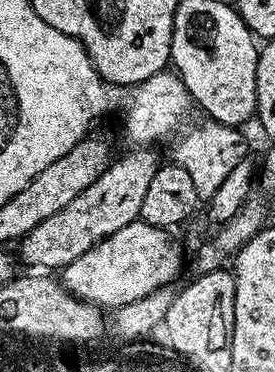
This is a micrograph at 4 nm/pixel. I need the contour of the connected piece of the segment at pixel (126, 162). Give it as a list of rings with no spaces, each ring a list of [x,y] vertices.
[[[138,146],[138,147],[135,147],[135,149],[136,149],[135,152],[124,153],[123,156],[119,158],[119,160],[117,157],[117,159],[115,159],[113,163],[111,163],[110,167],[104,170],[104,174],[100,174],[100,178],[96,178],[96,182],[92,182],[92,186],[88,186],[88,190],[84,190],[84,194],[76,194],[76,198],[72,198],[72,202],[68,202],[68,206],[64,206],[64,210],[59,210],[57,214],[52,214],[52,218],[44,218],[44,222],[40,222],[40,226],[36,226],[36,230],[28,230],[28,234],[26,236],[23,236],[20,243],[17,245],[17,248],[19,247],[18,248],[19,253],[17,252],[17,255],[20,257],[20,260],[21,260],[20,255],[22,255],[23,262],[26,264],[31,264],[31,266],[34,267],[31,269],[34,269],[34,270],[54,270],[50,268],[55,268],[55,270],[61,270],[63,268],[66,268],[72,262],[76,262],[76,258],[80,258],[80,254],[88,254],[88,250],[92,250],[93,248],[95,248],[95,246],[97,246],[99,242],[102,241],[104,238],[108,238],[112,234],[116,234],[116,230],[124,230],[124,226],[128,226],[134,220],[139,219],[139,217],[141,217],[141,214],[142,214],[142,207],[144,206],[144,194],[148,194],[148,186],[149,184],[152,183],[152,178],[156,178],[156,170],[158,169],[158,167],[160,167],[160,159],[158,160],[157,154],[153,152],[155,150],[153,147]]]

